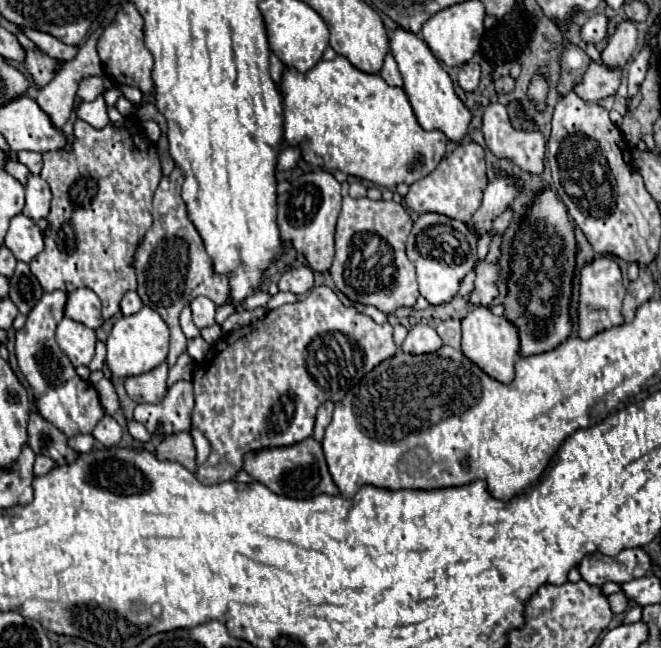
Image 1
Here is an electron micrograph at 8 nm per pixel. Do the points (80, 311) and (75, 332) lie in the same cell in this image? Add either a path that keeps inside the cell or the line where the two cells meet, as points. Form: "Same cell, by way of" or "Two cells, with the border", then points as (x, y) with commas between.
Two cells, with the border (64, 316), (69, 317), (69, 319), (73, 319), (73, 321), (77, 321), (77, 323), (82, 323), (83, 325), (86, 325), (87, 327), (96, 330)

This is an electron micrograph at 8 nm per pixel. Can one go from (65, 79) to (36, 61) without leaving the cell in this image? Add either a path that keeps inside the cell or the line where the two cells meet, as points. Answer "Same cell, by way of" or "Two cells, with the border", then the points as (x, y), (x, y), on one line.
Two cells, with the border (41, 88), (45, 87), (45, 85), (48, 85), (53, 80), (53, 77), (61, 70), (62, 62)

